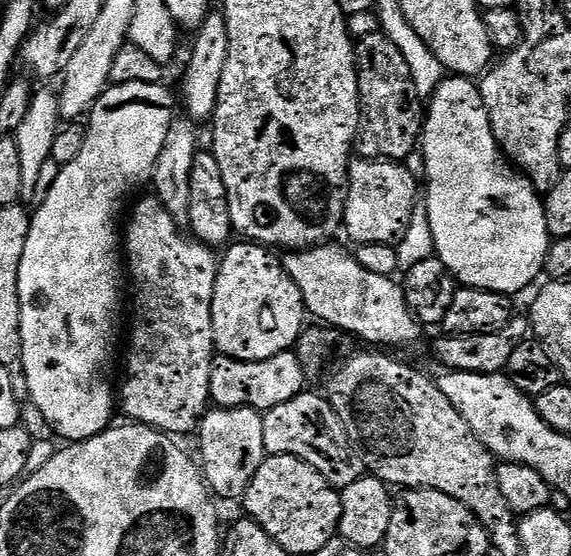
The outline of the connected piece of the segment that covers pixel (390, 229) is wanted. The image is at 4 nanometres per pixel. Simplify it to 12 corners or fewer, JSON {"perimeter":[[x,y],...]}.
{"perimeter":[[400,161],[349,162],[344,232],[398,245],[419,203]]}

